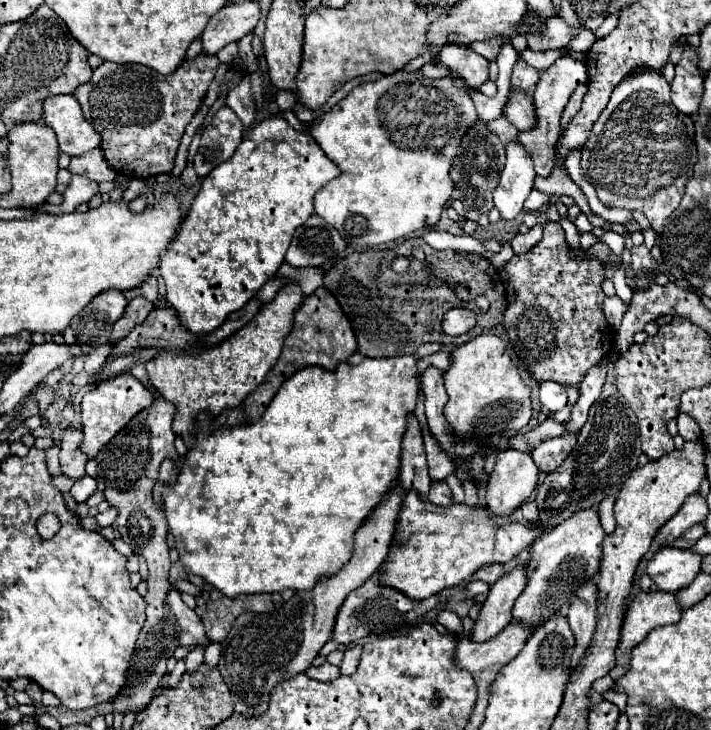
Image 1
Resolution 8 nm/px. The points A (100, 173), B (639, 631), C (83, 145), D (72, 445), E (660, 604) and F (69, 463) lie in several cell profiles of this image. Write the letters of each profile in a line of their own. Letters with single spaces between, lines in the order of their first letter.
A
B E
C
D F

